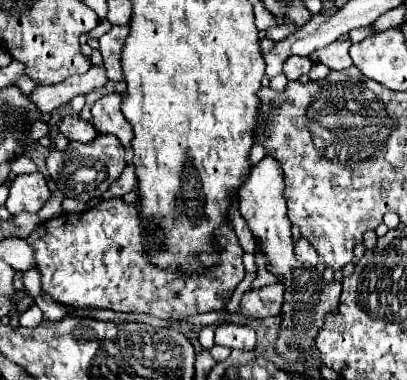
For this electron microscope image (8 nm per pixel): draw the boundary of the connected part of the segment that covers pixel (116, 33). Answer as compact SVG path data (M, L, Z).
M113 26L107 34L103 34L99 38L99 50L103 54L103 64L105 64L105 70L107 70L107 78L113 80L113 82L123 78L119 58L121 58L121 50L123 50L127 34L129 34L129 26Z

